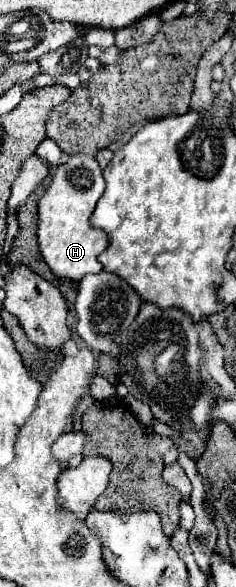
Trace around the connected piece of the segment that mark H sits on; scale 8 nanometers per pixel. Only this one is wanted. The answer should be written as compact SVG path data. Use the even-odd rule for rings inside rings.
M72 155L66 165L60 165L52 177L50 187L38 201L38 245L44 261L54 275L80 281L88 273L100 273L102 263L98 255L108 247L106 233L94 233L90 225L90 215L96 207L96 201L104 193L106 181L102 169L94 157ZM54 227L58 233L50 233Z

